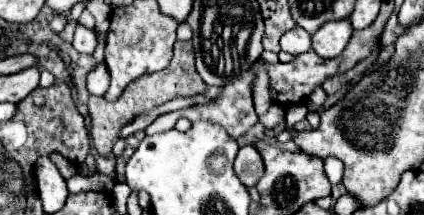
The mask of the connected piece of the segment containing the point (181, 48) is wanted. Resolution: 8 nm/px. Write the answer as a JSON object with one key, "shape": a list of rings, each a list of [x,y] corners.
{"shape":[[[178,41],[174,47],[174,57],[170,65],[158,73],[142,75],[138,81],[132,81],[124,93],[116,101],[106,101],[104,97],[90,95],[88,107],[90,107],[90,119],[92,119],[92,141],[96,143],[94,147],[98,149],[100,155],[106,155],[112,151],[112,145],[118,139],[118,131],[130,123],[134,117],[142,115],[142,111],[150,111],[174,97],[188,97],[188,95],[200,95],[206,89],[206,83],[200,79],[196,67],[194,67],[194,57],[192,57],[192,43]]]}

